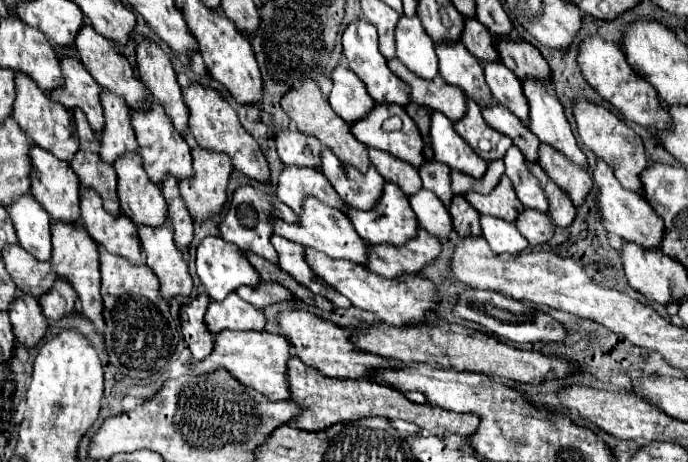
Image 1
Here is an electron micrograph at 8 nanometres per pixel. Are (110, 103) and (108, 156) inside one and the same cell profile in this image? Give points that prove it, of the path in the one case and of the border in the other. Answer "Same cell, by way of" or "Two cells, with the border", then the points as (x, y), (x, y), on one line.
Same cell, by way of (112, 129)

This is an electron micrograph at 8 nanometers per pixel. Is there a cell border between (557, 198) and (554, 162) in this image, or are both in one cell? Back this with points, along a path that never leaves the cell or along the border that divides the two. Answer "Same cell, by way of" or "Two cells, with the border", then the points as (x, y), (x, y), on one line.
Two cells, with the border (537, 161), (540, 167), (544, 169), (545, 174), (548, 174), (549, 180), (555, 181), (564, 189), (575, 207)

